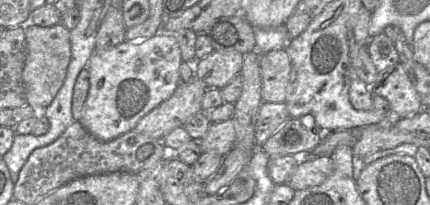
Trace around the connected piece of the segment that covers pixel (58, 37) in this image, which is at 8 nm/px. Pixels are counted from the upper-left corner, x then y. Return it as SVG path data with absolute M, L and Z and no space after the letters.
M31 22L24 27L26 58L22 72L27 103L38 111L50 105L63 85L71 59L70 30L61 22L51 27L41 27Z

